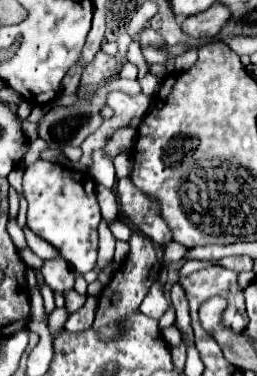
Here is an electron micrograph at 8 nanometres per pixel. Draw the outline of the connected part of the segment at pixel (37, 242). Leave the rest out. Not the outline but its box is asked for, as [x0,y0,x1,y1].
[24,228,58,260]

